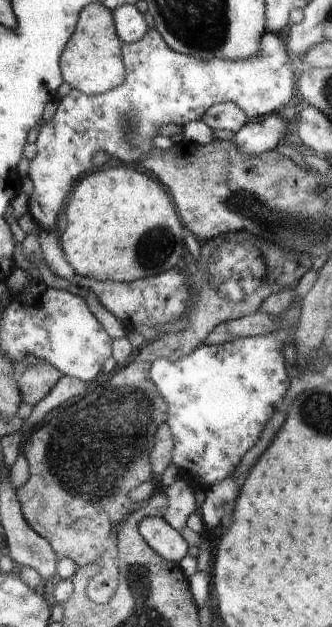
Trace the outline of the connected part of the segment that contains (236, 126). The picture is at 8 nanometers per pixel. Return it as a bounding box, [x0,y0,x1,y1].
[202,101,250,132]

